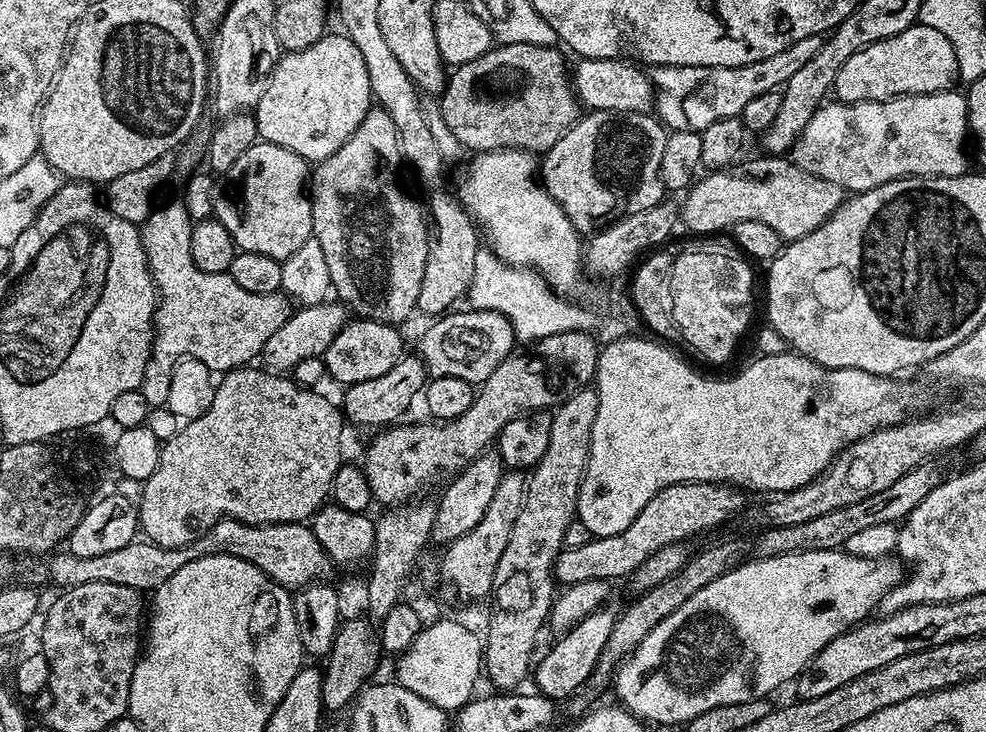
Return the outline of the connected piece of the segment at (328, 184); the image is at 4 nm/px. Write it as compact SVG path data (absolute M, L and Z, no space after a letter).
M373 106L369 108L366 118L362 118L358 130L354 130L354 134L350 134L348 141L334 155L319 161L310 176L312 234L318 242L318 246L322 246L322 255L326 257L326 267L330 269L332 292L338 297L339 302L351 309L357 317L366 320L377 320L383 324L393 326L403 325L403 320L410 319L412 312L415 313L417 311L416 303L418 302L418 294L422 290L422 274L426 274L426 258L428 257L428 220L426 219L426 208L419 199L416 201L400 185L400 164L402 168L400 139L398 138L398 130L394 130L394 121L390 118L390 114L386 114L384 108Z

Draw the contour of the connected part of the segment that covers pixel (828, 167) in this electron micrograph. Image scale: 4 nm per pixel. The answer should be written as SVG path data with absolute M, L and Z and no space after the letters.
M956 91L853 104L825 102L806 122L790 159L806 174L826 178L848 194L874 190L903 176L965 175L969 171L964 157L964 139L970 136L968 97Z

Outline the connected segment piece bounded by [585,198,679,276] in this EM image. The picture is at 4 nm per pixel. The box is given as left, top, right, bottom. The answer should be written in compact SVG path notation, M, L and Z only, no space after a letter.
M665 198L638 214L625 215L623 219L595 233L585 247L585 269L598 274L614 276L626 268L631 269L639 256L662 243L679 225L679 203Z

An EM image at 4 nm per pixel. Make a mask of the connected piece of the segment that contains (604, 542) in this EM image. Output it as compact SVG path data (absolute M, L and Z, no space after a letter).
M686 482L685 484L675 484L674 486L666 486L662 490L658 490L658 494L654 494L654 498L643 501L639 505L634 522L630 522L630 526L621 528L619 530L609 531L603 536L598 536L595 538L590 538L582 546L563 547L560 549L560 557L556 559L556 571L554 573L555 579L557 581L561 580L561 585L567 586L569 584L577 584L578 582L590 582L591 580L606 580L609 582L615 582L615 580L620 580L623 578L631 577L634 570L638 570L638 566L642 566L642 562L646 562L646 558L650 558L650 554L656 554L658 550L662 550L662 546L670 546L671 544L678 544L681 542L686 542L690 540L690 536L696 536L699 532L708 532L711 528L716 528L719 524L724 524L727 522L731 516L739 517L743 513L746 507L746 501L744 501L745 493L741 489L732 487L731 484L711 484L710 482Z

